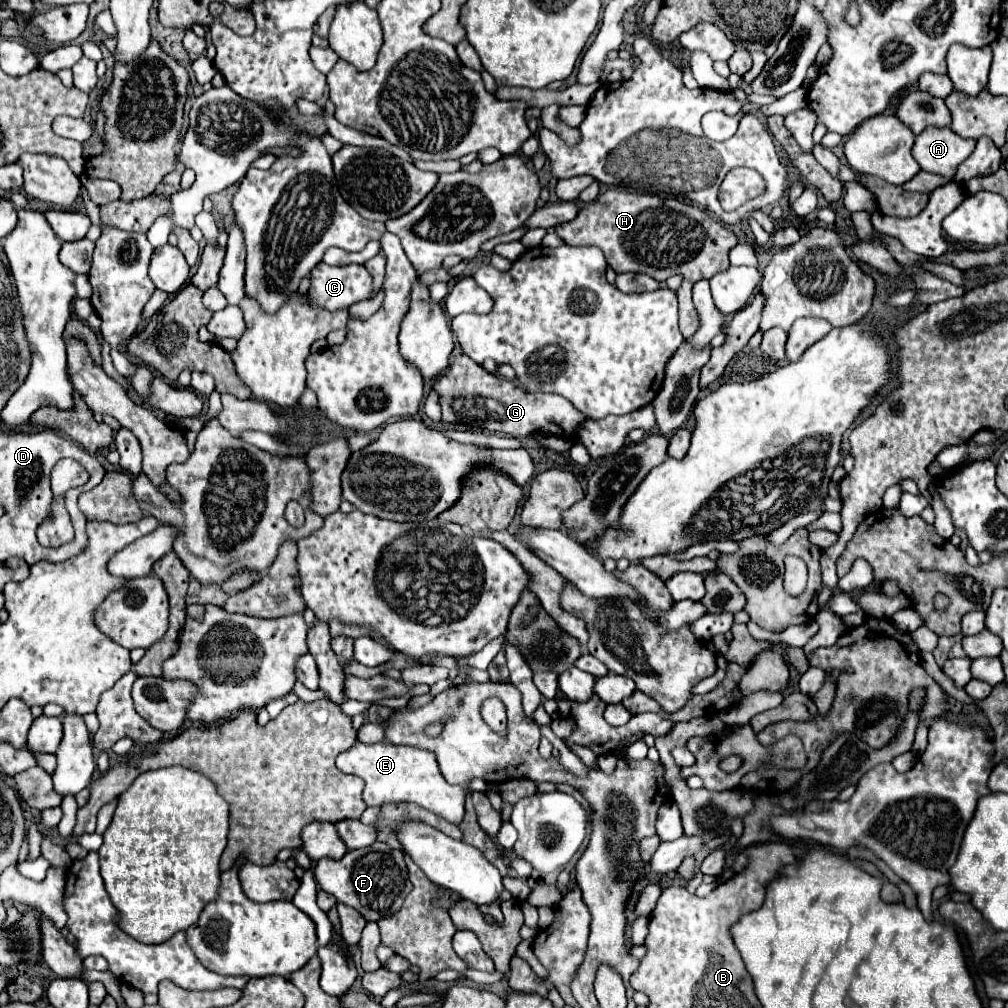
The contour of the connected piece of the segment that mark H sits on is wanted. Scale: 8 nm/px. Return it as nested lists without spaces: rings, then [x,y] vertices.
[[[609,189],[603,195],[599,195],[593,203],[585,205],[579,211],[577,219],[573,219],[569,223],[559,223],[555,227],[555,233],[567,245],[599,247],[605,253],[605,259],[615,273],[637,271],[637,273],[647,273],[657,281],[665,281],[667,277],[681,273],[685,279],[677,291],[677,295],[679,295],[679,329],[685,339],[689,339],[697,331],[697,311],[693,309],[691,287],[699,279],[711,279],[713,275],[727,271],[729,269],[727,255],[737,245],[737,235],[731,229],[723,227],[717,219],[705,217],[701,221],[695,221],[693,207],[687,203],[679,203],[675,199],[661,199],[657,195],[637,195],[637,193],[629,193],[629,191],[617,191],[617,189]]]

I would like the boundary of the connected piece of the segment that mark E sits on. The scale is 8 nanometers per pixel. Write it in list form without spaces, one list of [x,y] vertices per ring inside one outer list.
[[[355,743],[349,751],[343,751],[337,757],[337,767],[343,773],[357,775],[365,781],[363,801],[371,807],[381,807],[383,803],[411,801],[417,803],[451,823],[461,823],[465,815],[465,789],[457,785],[449,785],[441,775],[435,755],[431,751],[423,751],[409,745],[393,745],[393,743]]]

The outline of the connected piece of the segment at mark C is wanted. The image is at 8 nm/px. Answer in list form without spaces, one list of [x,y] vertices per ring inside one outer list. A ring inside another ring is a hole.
[[[317,263],[309,275],[309,281],[311,287],[307,291],[307,301],[319,309],[337,311],[347,309],[357,301],[373,299],[373,277],[359,263]]]

